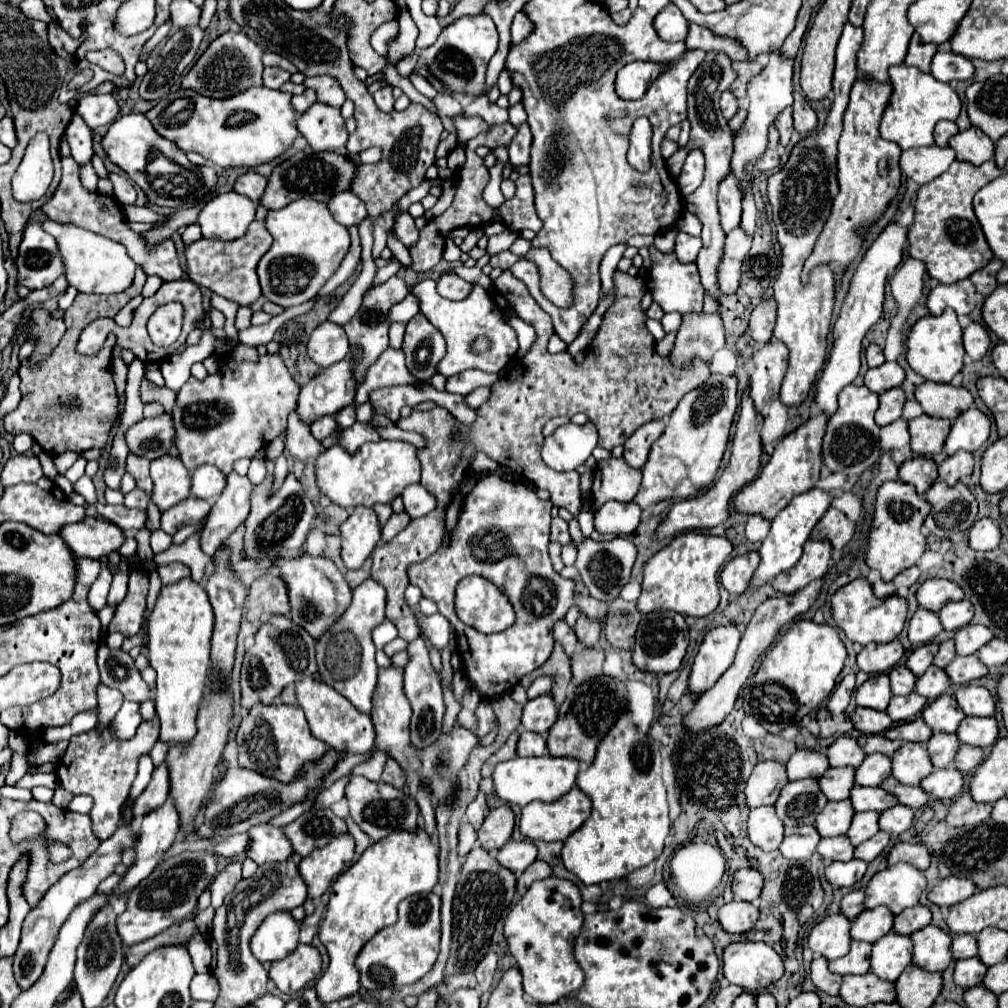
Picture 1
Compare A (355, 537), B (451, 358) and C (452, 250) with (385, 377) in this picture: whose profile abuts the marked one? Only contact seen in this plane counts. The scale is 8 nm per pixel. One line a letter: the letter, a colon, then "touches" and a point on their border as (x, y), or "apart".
A: apart
B: apart
C: apart

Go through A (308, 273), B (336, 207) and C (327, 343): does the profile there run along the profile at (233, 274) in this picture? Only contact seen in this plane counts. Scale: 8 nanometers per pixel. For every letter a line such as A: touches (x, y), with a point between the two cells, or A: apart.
A: touches (263, 255)
B: apart
C: apart

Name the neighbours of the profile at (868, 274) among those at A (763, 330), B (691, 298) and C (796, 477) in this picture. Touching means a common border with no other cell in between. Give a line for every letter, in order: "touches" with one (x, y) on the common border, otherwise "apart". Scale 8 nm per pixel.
A: apart
B: apart
C: touches (824, 413)

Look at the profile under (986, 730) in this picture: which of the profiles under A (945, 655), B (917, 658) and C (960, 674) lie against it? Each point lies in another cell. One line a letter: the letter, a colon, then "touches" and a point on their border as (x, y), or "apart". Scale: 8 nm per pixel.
A: apart
B: apart
C: apart

